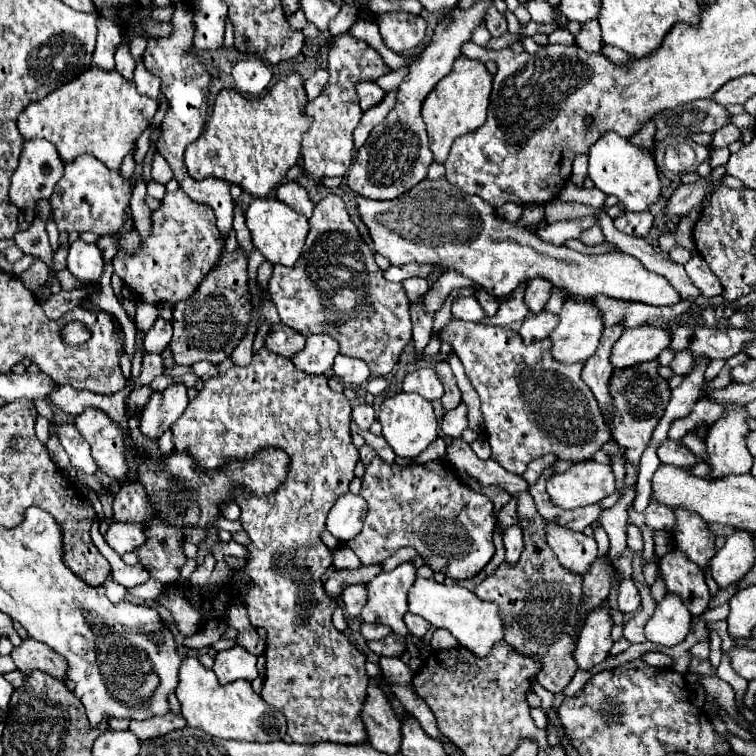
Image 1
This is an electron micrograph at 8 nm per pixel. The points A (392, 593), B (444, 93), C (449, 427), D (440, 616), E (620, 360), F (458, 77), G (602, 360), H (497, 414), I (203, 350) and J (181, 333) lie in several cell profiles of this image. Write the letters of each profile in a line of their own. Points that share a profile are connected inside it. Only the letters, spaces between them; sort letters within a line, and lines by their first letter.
A
B F
C
D
E
G
H
I J

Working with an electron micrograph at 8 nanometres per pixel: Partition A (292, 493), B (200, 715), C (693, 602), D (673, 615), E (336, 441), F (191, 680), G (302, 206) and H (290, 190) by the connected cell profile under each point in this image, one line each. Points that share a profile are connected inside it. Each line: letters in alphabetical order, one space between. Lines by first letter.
A E
B F
C
D
G H

